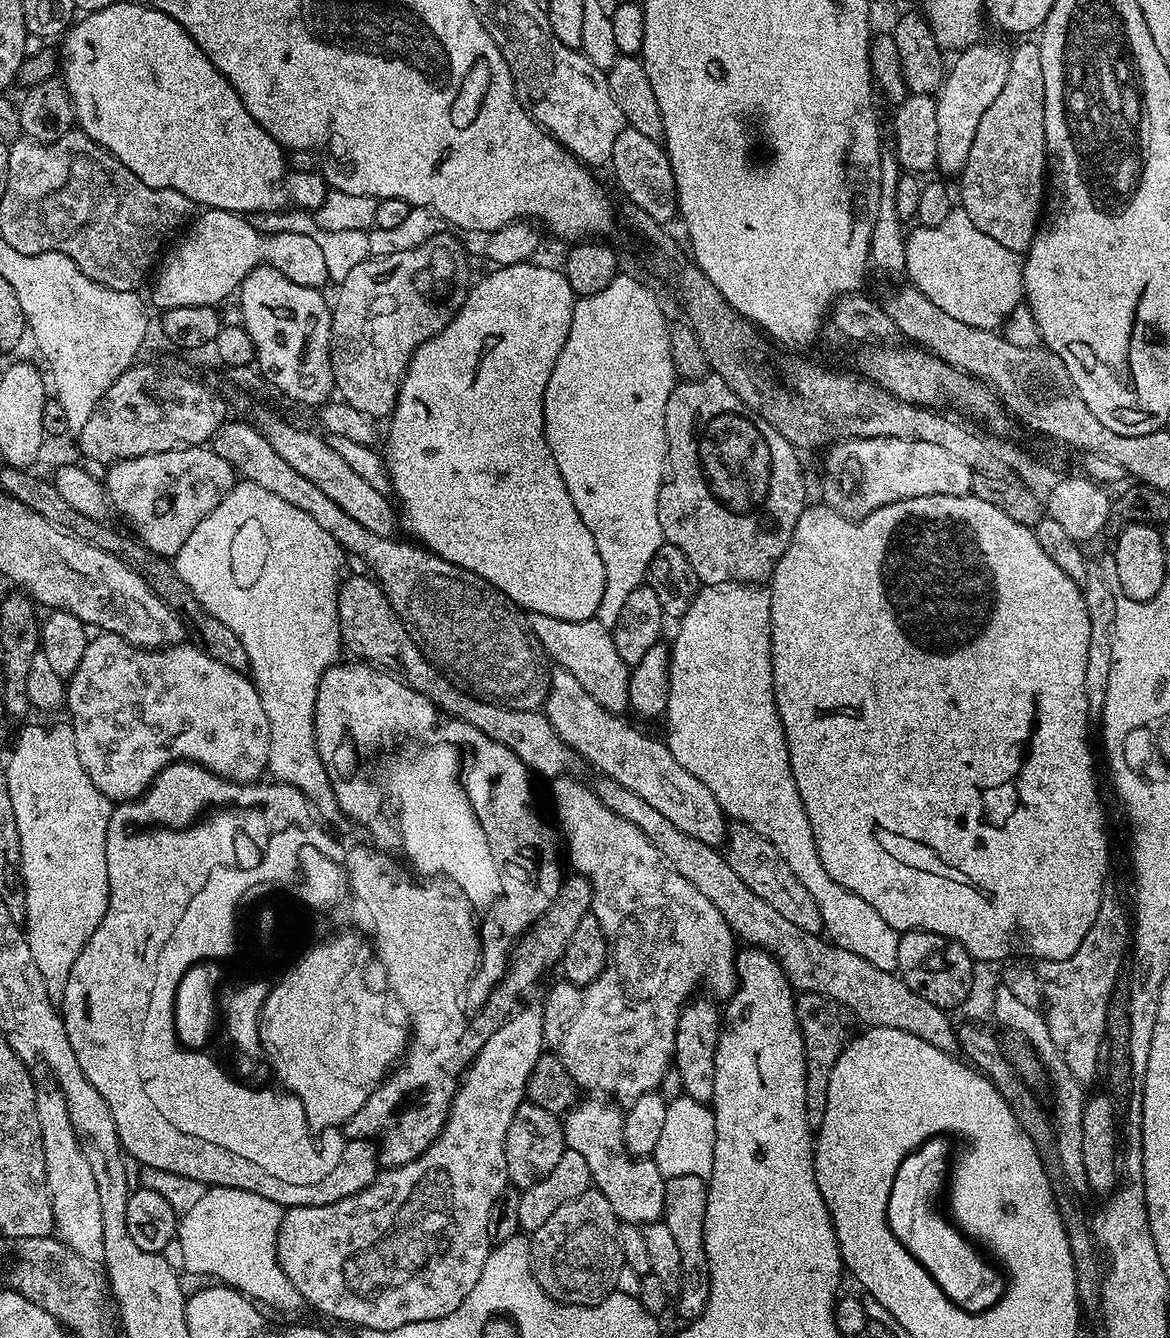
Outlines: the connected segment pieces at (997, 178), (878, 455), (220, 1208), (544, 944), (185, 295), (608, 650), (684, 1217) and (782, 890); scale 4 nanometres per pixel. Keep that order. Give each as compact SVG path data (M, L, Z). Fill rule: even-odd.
M1039 43L1020 44L1010 52L1010 74L1006 74L1006 82L994 102L982 114L982 122L978 122L978 131L974 134L974 142L970 146L970 158L966 158L966 166L959 173L959 203L970 214L970 222L982 230L998 246L1006 246L1006 250L1027 253L1032 239L1042 220L1042 209L1046 204L1046 86L1042 78L1042 54Z
M852 436L837 439L828 450L824 456L822 500L851 520L861 520L890 502L906 498L930 494L967 496L972 490L973 465L931 442L910 442L890 436Z
M243 1186L209 1187L202 1194L201 1200L178 1220L180 1260L184 1263L185 1270L196 1276L213 1276L216 1282L235 1288L253 1302L269 1304L270 1307L281 1308L284 1312L294 1311L296 1307L301 1307L302 1301L290 1278L286 1278L276 1253L278 1230L284 1214L285 1209L281 1205L275 1204L270 1198L262 1198L262 1194L254 1194Z
M567 875L559 888L558 894L552 900L552 905L519 937L509 955L507 970L501 981L490 993L483 1006L475 1013L470 1014L476 1020L476 1032L480 1032L480 1040L487 1040L484 1032L494 1034L497 1029L517 1009L518 998L532 987L552 966L556 967L563 961L567 943L571 935L586 915L589 915L592 906L592 887L584 876Z
M204 208L201 213L187 225L185 236L163 253L151 281L153 309L223 305L231 297L228 295L231 292L233 295L240 283L261 266L277 268L290 282L298 282L298 286L320 290L329 283L326 257L314 237L293 232L261 234L251 219L238 212Z
M537 612L527 613L526 619L532 635L539 640L540 647L550 657L551 663L574 674L590 698L617 714L628 708L630 665L622 660L622 654L618 654L618 646L614 646L614 638L607 623L604 625L600 618L570 622Z
M682 1174L678 1178L667 1178L664 1181L664 1214L662 1223L670 1226L670 1234L678 1245L678 1254L682 1254L682 1278L678 1299L674 1310L684 1322L696 1320L706 1310L710 1298L710 1274L704 1245L704 1219L706 1218L706 1198L708 1185L705 1177L694 1174Z
M729 823L727 848L726 859L730 870L734 870L734 874L738 874L738 878L742 878L742 882L754 891L754 894L769 902L782 918L794 922L794 926L798 926L798 930L803 932L819 933L823 929L824 923L818 902L810 898L810 890L806 890L806 886L798 882L794 870L786 866L786 858L782 858L782 854L778 854L771 842L762 838L762 834L758 834L758 830L754 830L749 824Z

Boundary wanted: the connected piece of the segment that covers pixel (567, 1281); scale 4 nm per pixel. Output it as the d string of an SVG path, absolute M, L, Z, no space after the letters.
M595 1190L588 1191L580 1198L575 1198L566 1205L560 1206L530 1236L532 1270L538 1285L542 1286L542 1290L559 1304L590 1306L598 1303L599 1300L605 1300L617 1287L616 1279L619 1278L620 1272L622 1273L620 1247L618 1246L619 1229L620 1224L610 1202L606 1202L604 1195Z

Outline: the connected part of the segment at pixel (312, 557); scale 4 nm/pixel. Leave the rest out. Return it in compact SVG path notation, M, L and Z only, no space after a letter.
M237 482L232 485L226 498L222 498L222 502L218 502L218 506L214 506L214 510L210 510L210 514L206 514L206 518L202 518L202 522L198 522L198 526L194 526L194 534L190 534L190 538L186 538L182 550L178 550L178 554L174 558L178 578L182 578L182 582L186 582L186 586L190 586L194 598L198 598L198 602L202 602L202 606L206 606L206 610L210 610L210 614L214 614L214 618L218 618L218 622L230 626L230 630L234 630L234 634L238 634L238 642L242 642L242 646L246 646L250 679L260 692L262 710L266 710L266 718L270 718L270 738L272 741L270 742L268 772L271 779L297 788L308 799L309 804L315 808L316 815L332 826L339 823L339 810L336 795L332 792L328 770L321 762L316 749L314 718L316 717L316 691L320 689L320 677L341 659L342 641L340 639L340 619L338 618L336 595L340 593L342 583L340 567L343 566L344 559L346 559L344 549L341 548L337 540L330 538L330 534L326 534L326 530L322 530L322 526L318 526L318 522L314 522L314 518L310 518L310 514L306 514L306 510L298 510L298 506L290 506L290 502L270 494L270 490L262 490L262 486L254 486L247 482Z

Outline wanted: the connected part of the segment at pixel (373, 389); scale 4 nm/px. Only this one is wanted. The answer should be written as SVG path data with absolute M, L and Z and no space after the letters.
M443 231L414 249L389 256L372 256L354 266L354 270L339 281L340 293L336 296L336 304L334 300L331 305L332 337L328 353L332 359L335 391L339 399L354 406L354 410L362 410L362 414L373 418L391 417L396 408L400 384L404 381L404 371L412 361L416 348L441 332L464 305L470 287L468 272L460 265L464 260L464 248L448 235L447 231Z

